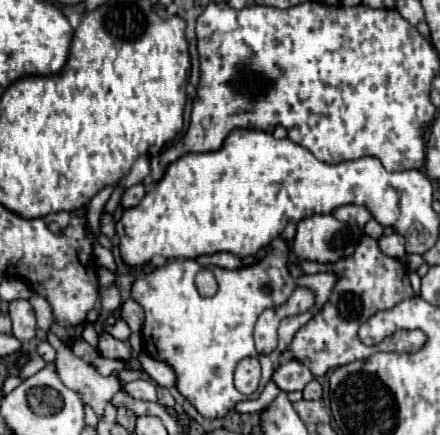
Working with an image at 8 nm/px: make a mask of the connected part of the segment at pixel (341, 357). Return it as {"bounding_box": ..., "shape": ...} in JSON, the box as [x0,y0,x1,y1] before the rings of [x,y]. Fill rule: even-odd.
{"bounding_box":[284,234,414,378],"shape":[[[368,234],[360,238],[360,244],[352,256],[330,264],[330,270],[340,276],[330,302],[304,328],[300,328],[300,332],[296,332],[292,344],[284,350],[286,360],[294,358],[306,364],[316,378],[324,376],[328,370],[366,358],[366,354],[360,352],[360,324],[366,322],[374,312],[388,310],[398,302],[414,296],[404,264],[396,258],[384,256],[378,248],[378,242]]]}

